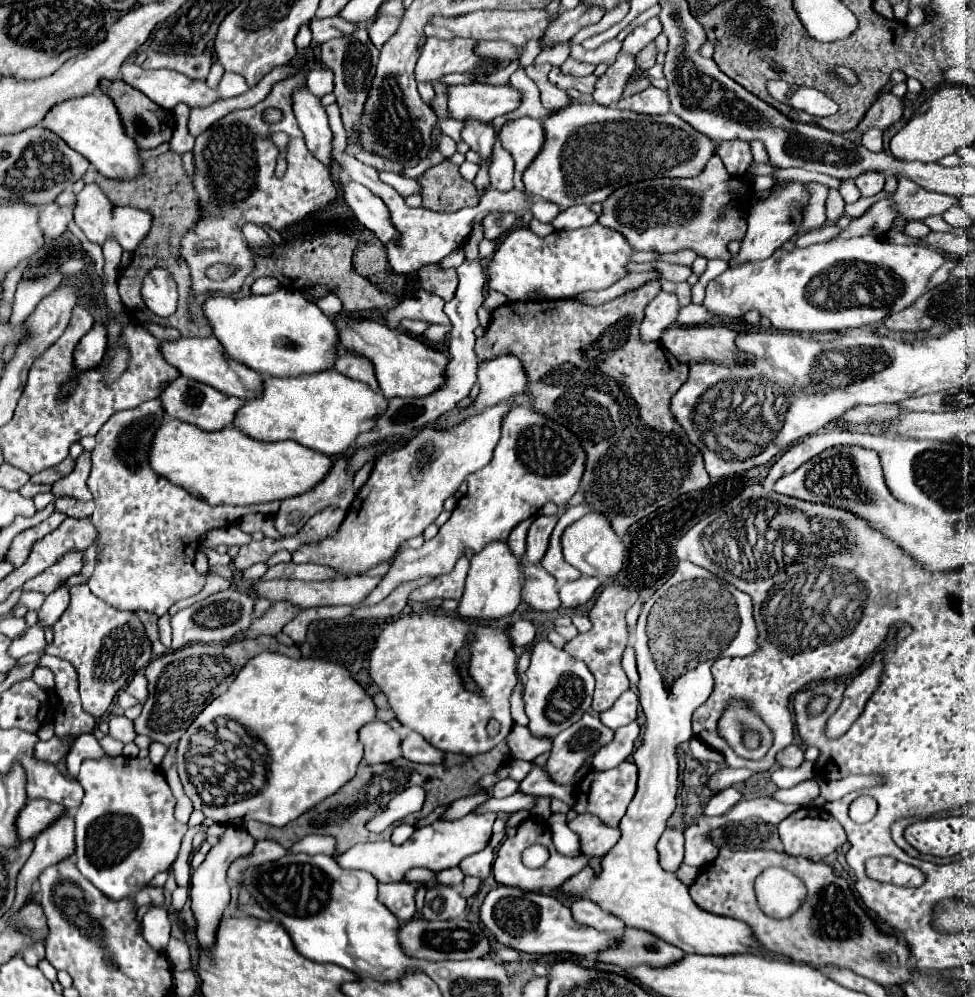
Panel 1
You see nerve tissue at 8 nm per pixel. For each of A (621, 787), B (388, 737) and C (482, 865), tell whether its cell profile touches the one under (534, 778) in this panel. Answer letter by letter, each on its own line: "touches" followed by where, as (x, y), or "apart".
A: touches (574, 796)
B: apart
C: apart

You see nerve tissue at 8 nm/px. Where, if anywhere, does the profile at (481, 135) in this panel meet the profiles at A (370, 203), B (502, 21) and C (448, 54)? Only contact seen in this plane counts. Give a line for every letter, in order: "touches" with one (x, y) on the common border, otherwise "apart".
A: apart
B: apart
C: apart

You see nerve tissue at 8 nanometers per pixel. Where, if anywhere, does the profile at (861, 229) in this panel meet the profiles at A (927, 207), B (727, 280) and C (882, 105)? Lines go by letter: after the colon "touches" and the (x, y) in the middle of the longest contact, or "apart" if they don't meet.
A: touches (893, 209)
B: touches (857, 236)
C: apart

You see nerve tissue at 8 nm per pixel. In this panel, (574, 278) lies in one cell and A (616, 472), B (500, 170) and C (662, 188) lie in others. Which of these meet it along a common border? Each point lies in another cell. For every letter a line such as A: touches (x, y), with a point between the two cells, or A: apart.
A: touches (558, 298)
B: apart
C: touches (617, 232)

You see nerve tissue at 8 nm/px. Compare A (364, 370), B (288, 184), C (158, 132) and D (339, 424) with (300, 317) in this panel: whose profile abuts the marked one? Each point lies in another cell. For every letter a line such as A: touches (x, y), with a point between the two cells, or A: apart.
A: touches (336, 360)
B: touches (219, 294)
C: apart
D: touches (299, 376)

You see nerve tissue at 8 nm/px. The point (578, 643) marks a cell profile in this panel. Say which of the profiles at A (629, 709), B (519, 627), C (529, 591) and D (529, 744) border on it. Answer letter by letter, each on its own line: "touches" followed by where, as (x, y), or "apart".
A: touches (614, 702)
B: apart
C: apart
D: apart

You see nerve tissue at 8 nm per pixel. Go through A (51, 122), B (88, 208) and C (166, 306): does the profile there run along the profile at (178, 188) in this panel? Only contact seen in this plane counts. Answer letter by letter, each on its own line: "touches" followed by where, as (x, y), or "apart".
A: touches (118, 180)
B: touches (124, 206)
C: touches (142, 298)

